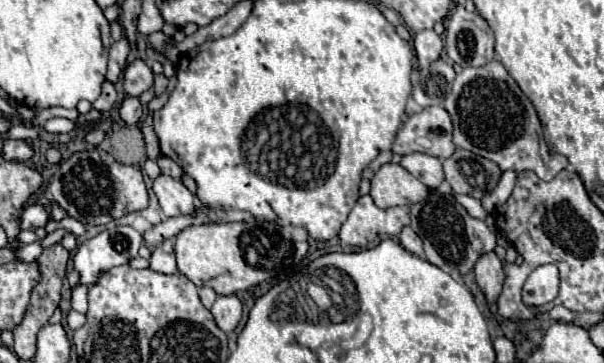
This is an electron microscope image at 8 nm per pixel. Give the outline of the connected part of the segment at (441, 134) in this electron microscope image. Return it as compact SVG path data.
M430 106L422 112L410 116L406 124L398 130L392 144L396 154L424 152L436 158L448 158L456 146L452 142L452 118L442 106Z

